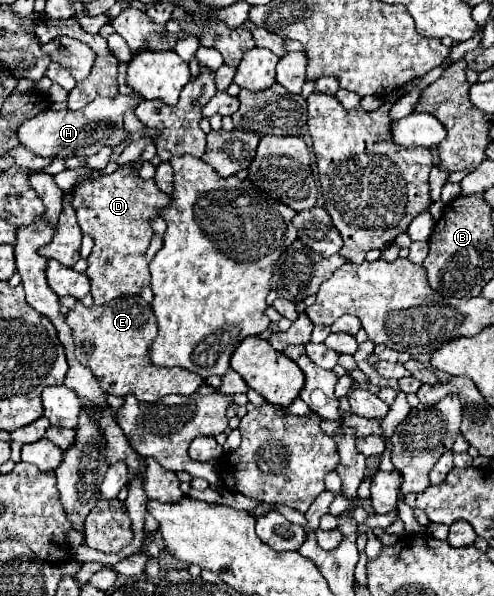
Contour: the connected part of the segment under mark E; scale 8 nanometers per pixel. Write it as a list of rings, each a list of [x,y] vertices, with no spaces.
[[[123,295],[103,307],[85,307],[83,303],[75,303],[67,313],[67,325],[73,331],[77,359],[93,371],[107,395],[125,397],[133,393],[139,401],[153,403],[169,393],[191,395],[203,383],[203,379],[191,371],[183,371],[181,367],[165,369],[149,361],[147,347],[157,335],[157,323],[151,305],[139,295]]]

